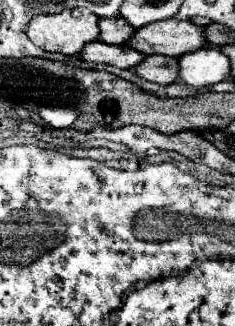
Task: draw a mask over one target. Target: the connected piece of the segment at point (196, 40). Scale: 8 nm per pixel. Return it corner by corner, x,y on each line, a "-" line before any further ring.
168,18
134,30
126,46
142,54
164,54
180,58
186,52
204,48
206,42
202,40
202,26
196,26
190,20

